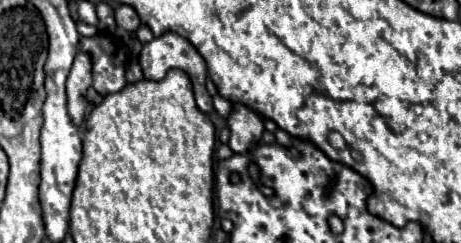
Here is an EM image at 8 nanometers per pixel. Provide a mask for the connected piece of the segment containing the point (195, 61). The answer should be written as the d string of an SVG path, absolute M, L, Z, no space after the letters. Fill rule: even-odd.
M167 32L159 38L153 38L151 42L147 42L139 54L139 66L143 70L143 78L145 80L163 80L167 70L171 68L179 68L183 70L191 84L193 84L193 94L195 94L195 104L197 108L203 112L203 114L209 114L213 112L213 102L211 102L211 96L207 94L205 90L205 78L207 78L207 66L205 66L205 60L199 56L199 52L187 42L183 40L179 34L173 34L173 32Z

